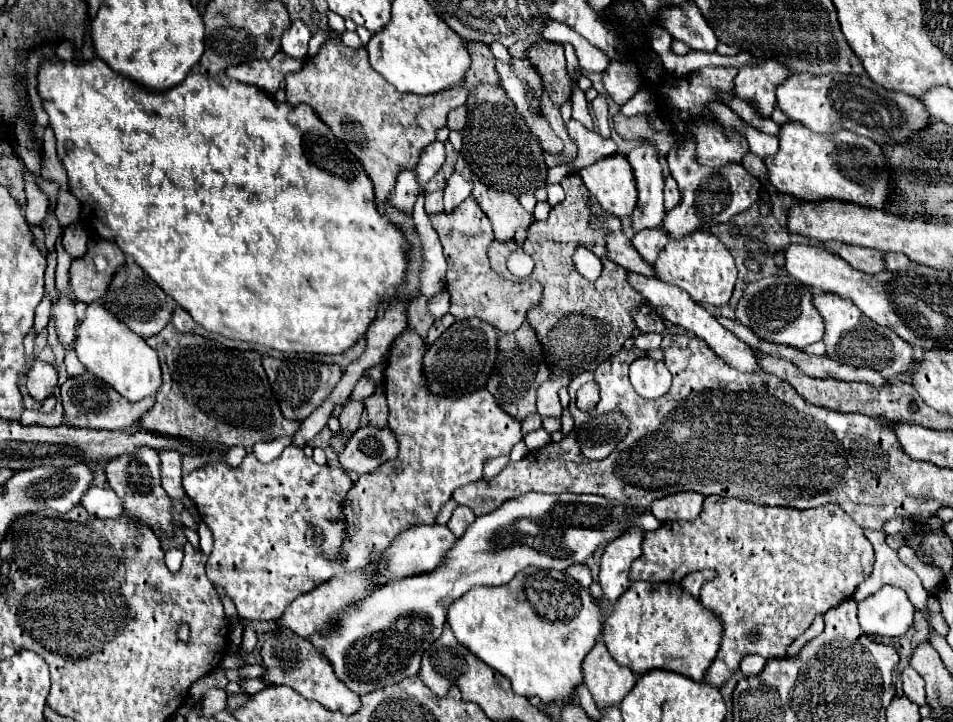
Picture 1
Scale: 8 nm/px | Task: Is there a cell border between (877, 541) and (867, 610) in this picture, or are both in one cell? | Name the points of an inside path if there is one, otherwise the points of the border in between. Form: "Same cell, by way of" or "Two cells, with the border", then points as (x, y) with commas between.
Two cells, with the border (857, 603), (876, 593), (880, 588), (892, 585), (906, 592), (910, 602), (914, 605), (915, 612)

